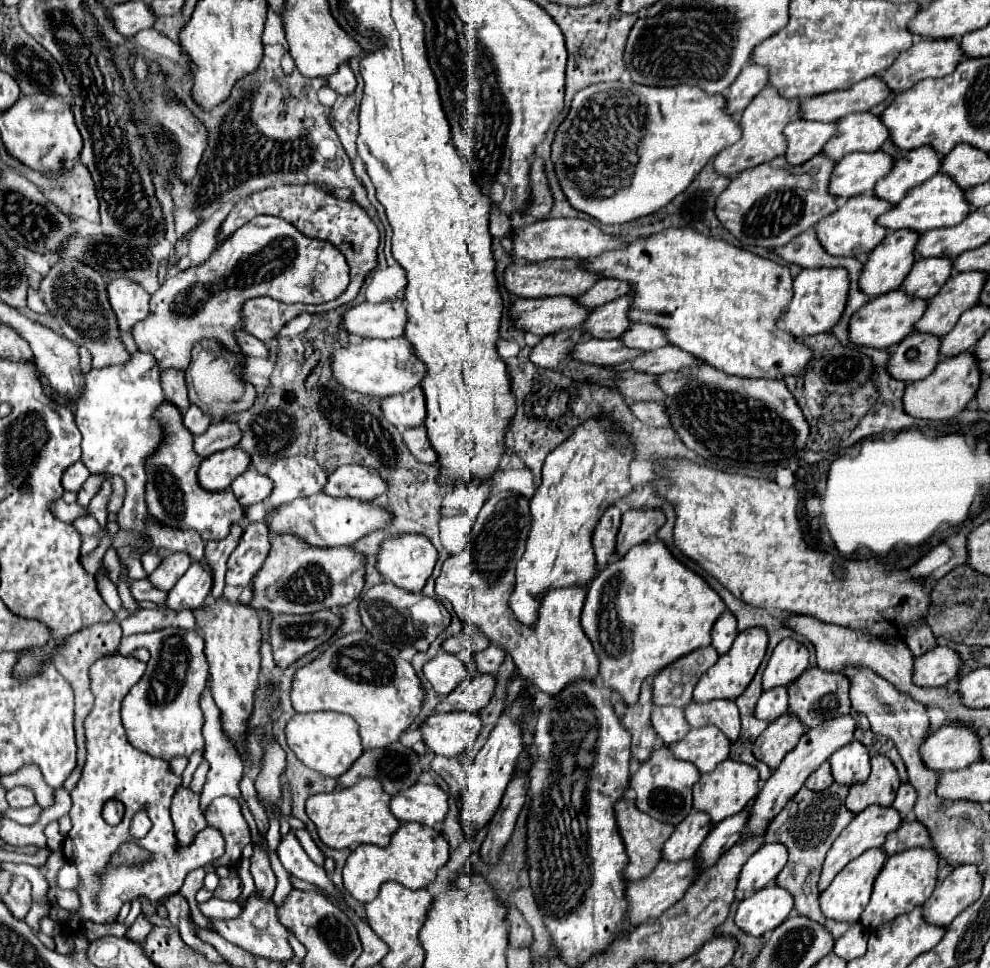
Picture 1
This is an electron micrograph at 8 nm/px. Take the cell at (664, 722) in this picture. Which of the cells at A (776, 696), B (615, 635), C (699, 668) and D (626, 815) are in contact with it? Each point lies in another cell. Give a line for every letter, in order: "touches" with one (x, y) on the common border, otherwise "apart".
A: apart
B: apart
C: touches (668, 705)
D: apart

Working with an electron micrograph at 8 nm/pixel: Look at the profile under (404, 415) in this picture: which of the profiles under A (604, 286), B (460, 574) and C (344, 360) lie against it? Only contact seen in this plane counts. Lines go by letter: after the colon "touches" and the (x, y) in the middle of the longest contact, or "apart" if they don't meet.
A: apart
B: apart
C: touches (399, 392)

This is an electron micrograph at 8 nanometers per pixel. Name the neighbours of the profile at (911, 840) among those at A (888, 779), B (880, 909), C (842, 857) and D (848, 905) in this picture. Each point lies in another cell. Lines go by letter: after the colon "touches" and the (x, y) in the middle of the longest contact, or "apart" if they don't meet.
A: apart
B: touches (909, 849)
C: touches (890, 833)
D: touches (884, 853)

